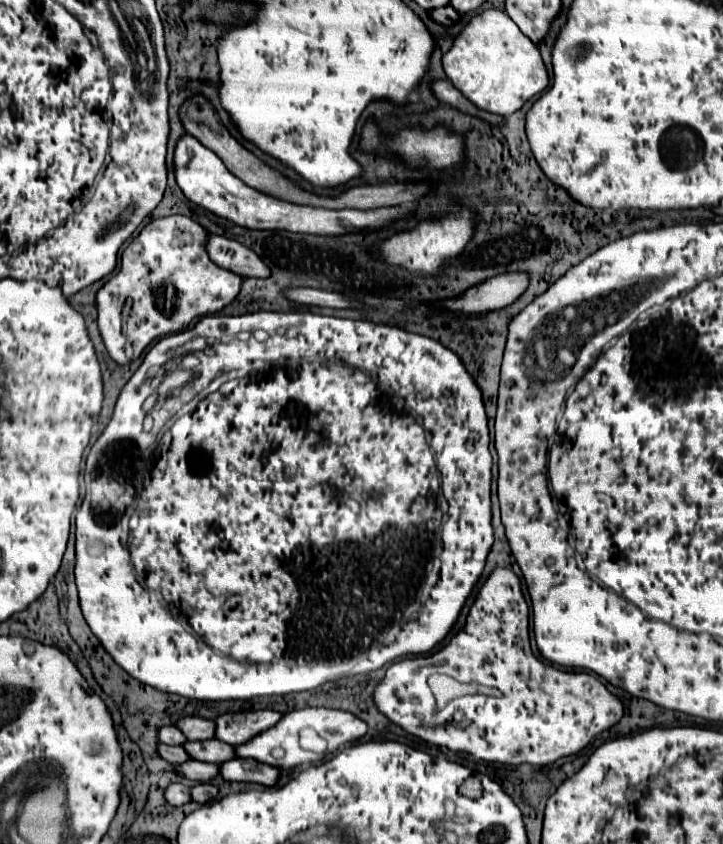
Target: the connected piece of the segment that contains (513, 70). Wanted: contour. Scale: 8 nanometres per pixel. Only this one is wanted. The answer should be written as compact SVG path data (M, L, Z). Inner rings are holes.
M487 9L465 25L449 53L443 55L443 69L449 81L471 103L503 117L519 111L531 97L543 93L549 85L539 49L529 37L523 37L511 17L499 9Z

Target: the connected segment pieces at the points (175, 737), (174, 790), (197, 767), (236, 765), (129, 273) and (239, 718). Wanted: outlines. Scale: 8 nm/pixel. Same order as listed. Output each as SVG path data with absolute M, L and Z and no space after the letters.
M171 725L171 727L159 729L159 741L165 745L183 745L187 741L187 737L183 735L183 731L179 731L175 725Z
M171 783L167 787L167 791L165 791L165 797L167 797L167 801L171 805L181 807L181 805L191 801L191 789L187 785L183 785L183 783Z
M191 759L191 761L183 763L183 765L177 765L175 769L177 769L179 775L183 775L183 777L187 777L191 781L199 781L199 783L207 783L213 777L219 775L219 765L203 763L203 761L195 761L195 759Z
M235 759L221 765L221 777L227 781L245 781L245 783L259 783L265 787L273 787L279 781L279 769L259 763L255 759Z
M169 215L153 219L123 251L121 269L97 293L97 325L109 357L117 365L135 361L155 339L187 329L197 317L219 313L241 291L243 277L219 267L207 255L209 231L185 215Z
M241 711L241 713L229 713L223 717L217 717L217 739L231 743L231 745L243 745L255 735L271 729L283 713L277 711Z

